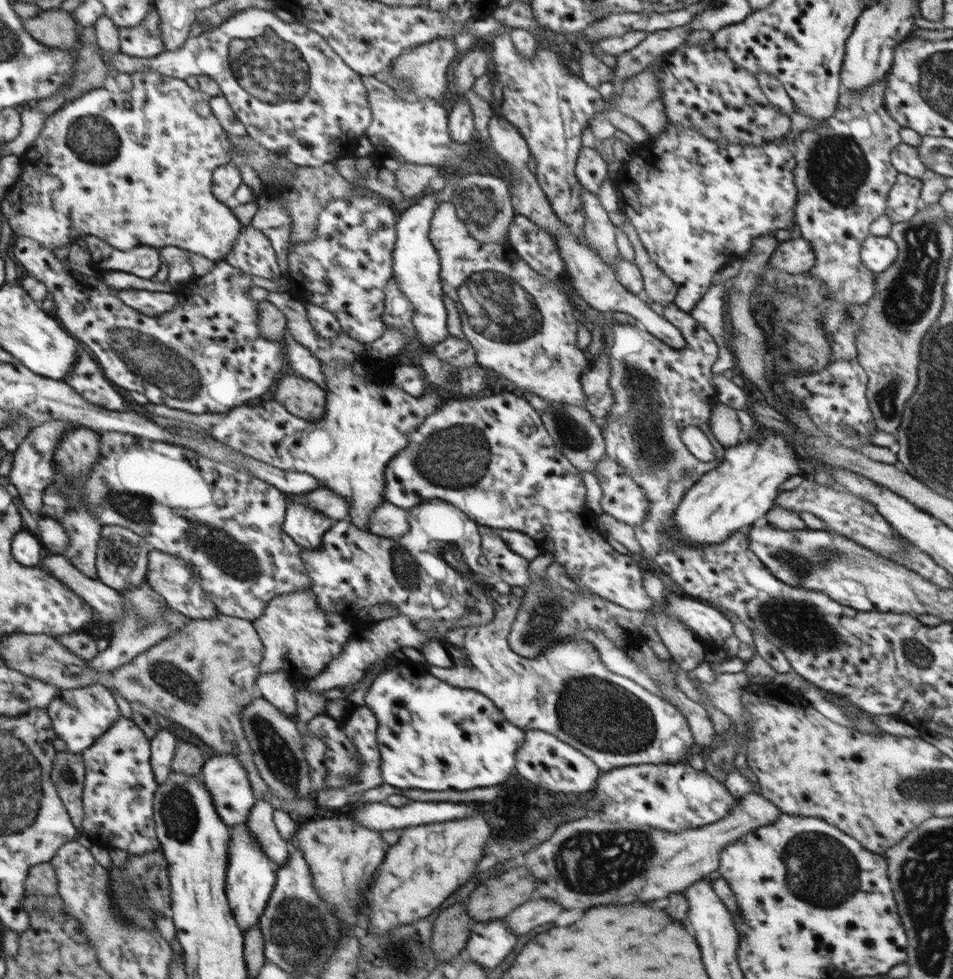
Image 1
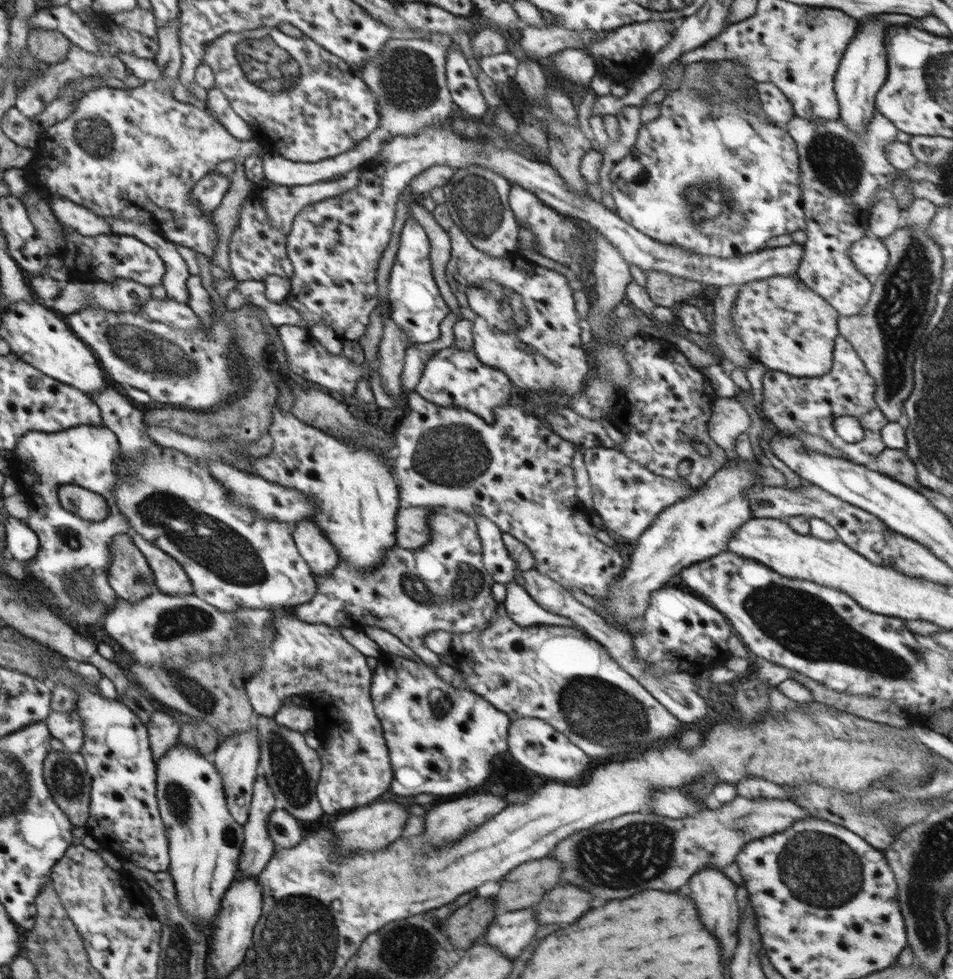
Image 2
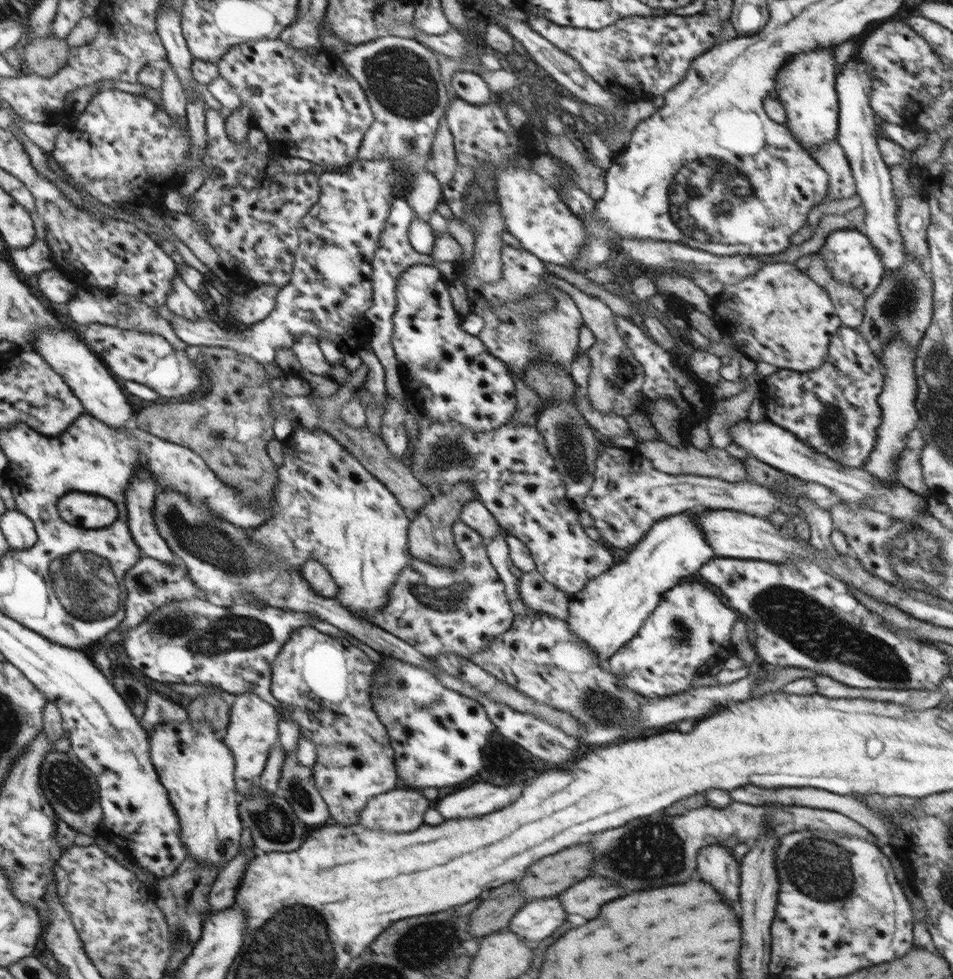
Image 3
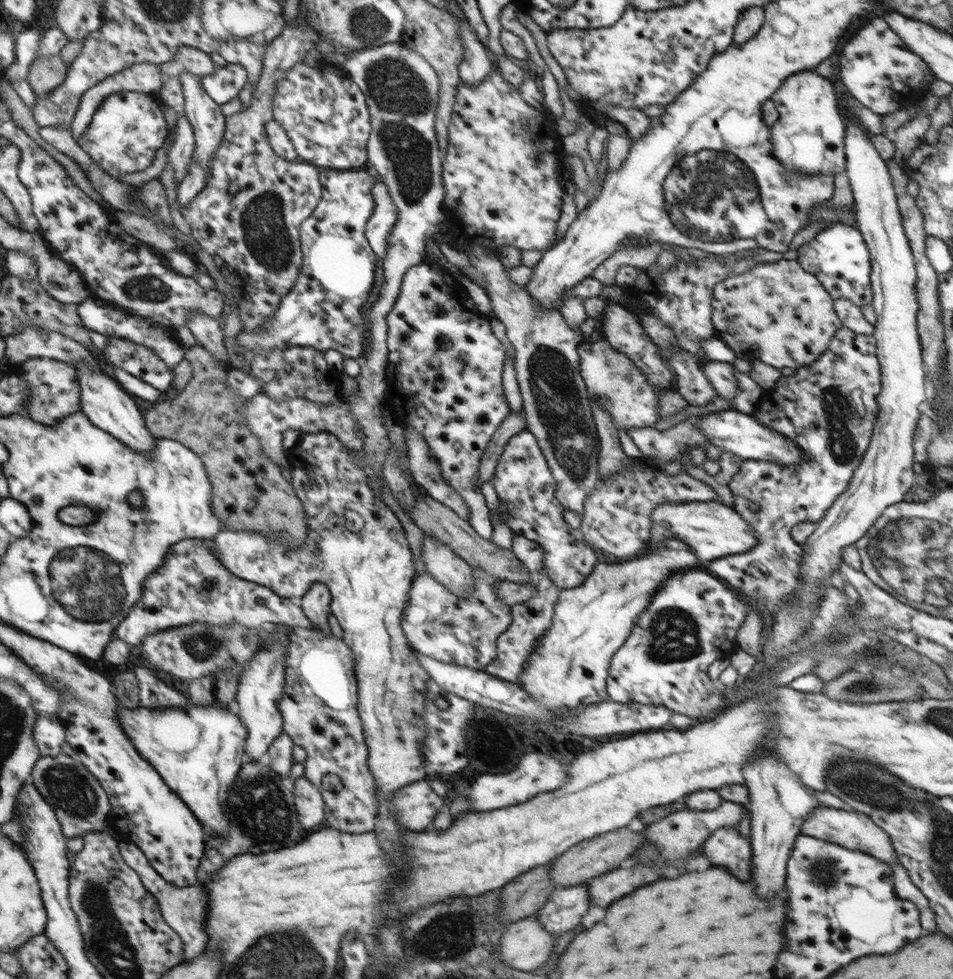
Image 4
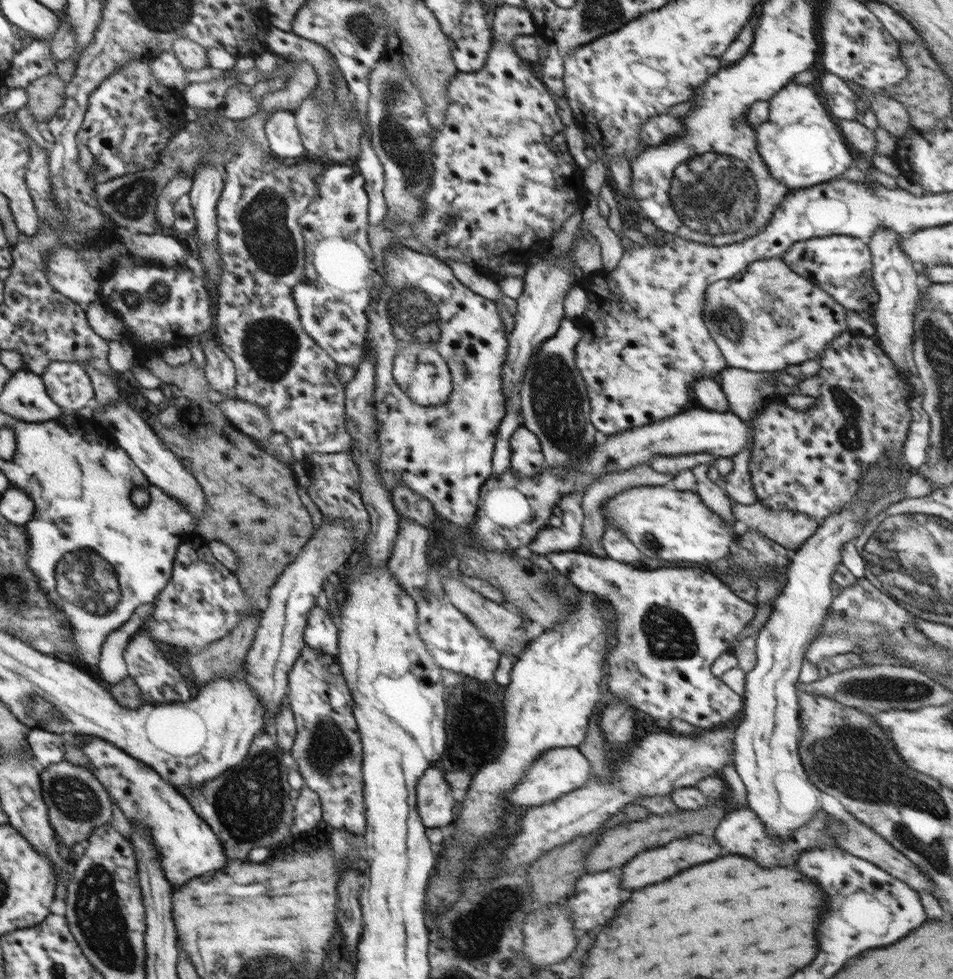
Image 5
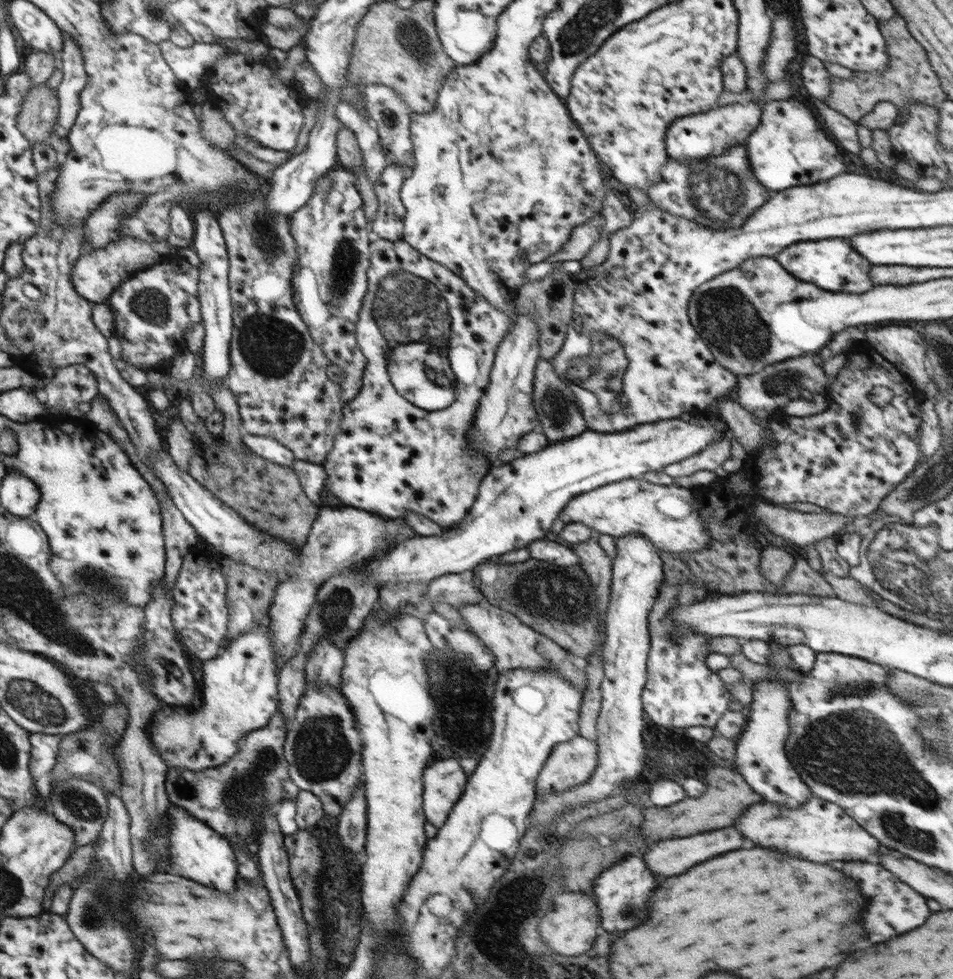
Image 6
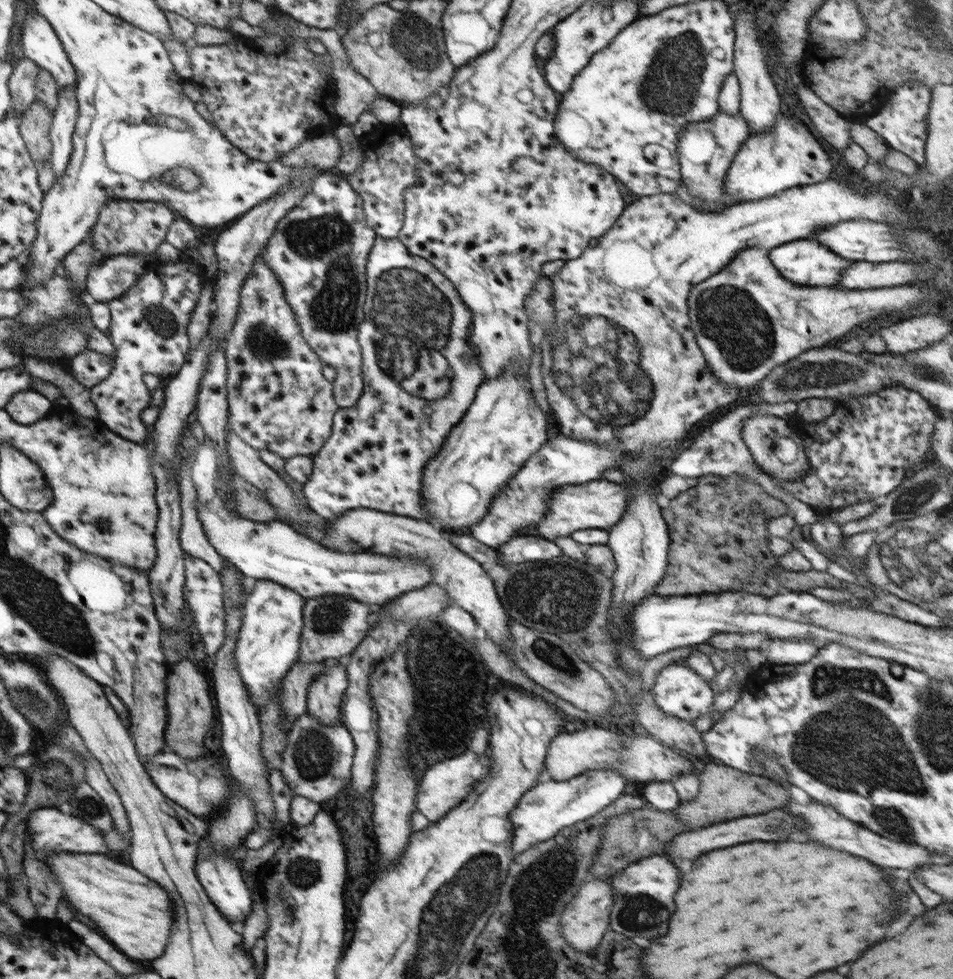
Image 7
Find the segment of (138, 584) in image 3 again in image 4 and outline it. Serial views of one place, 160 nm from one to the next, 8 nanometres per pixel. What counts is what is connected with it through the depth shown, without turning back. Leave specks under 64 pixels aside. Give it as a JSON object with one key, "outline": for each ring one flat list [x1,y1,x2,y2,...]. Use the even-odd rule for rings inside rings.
{"outline":[[185,539,167,552,165,564,157,572,147,576,143,582,142,599,114,629,111,640,140,646,148,636,194,623,216,627,230,627,240,623,248,629,272,623,293,630,314,629,312,621,304,615,304,610,296,600,278,596,267,586,234,576,227,567,220,564,204,540]]}

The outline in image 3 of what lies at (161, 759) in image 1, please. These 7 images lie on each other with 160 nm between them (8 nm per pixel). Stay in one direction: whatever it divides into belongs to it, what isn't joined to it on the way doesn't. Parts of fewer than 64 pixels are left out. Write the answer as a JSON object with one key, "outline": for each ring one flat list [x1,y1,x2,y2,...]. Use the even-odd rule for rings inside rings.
{"outline":[[150,692,147,695,147,700,148,702,146,702,146,708,142,717,142,724,145,725,147,731,151,731,153,726,159,724,189,720,186,708,171,699,164,698,158,692]]}

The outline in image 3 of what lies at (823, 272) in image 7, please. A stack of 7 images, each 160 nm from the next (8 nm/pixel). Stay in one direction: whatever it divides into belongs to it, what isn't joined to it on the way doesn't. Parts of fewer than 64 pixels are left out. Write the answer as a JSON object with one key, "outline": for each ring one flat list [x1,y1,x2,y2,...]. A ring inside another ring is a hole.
{"outline":[[838,229,832,231,825,243,817,251,825,260,825,266,831,272,831,276,844,285,852,285,866,297,872,295,880,285,883,278,883,264,878,249,870,242,870,239,860,233,858,229]]}

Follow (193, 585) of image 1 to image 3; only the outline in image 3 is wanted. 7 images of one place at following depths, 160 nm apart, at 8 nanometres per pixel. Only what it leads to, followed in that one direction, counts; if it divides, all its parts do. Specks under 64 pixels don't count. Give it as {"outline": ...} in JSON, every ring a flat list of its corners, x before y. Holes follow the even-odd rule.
{"outline":[[143,466,137,468,130,487,127,487,129,528,146,557,155,558,173,567,182,560,170,550,167,542,159,535,153,513,157,492,158,485,153,474]]}

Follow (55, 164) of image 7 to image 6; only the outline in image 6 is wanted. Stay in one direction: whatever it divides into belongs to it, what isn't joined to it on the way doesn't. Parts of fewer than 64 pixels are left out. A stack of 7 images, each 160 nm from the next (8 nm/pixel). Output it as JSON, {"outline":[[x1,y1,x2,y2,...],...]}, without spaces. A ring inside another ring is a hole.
{"outline":[[63,33,63,49,60,52,60,69,64,78,56,88,59,102,59,113,53,132,60,138,70,133,79,111,79,96,87,81,84,70,81,48,75,43,73,36]]}

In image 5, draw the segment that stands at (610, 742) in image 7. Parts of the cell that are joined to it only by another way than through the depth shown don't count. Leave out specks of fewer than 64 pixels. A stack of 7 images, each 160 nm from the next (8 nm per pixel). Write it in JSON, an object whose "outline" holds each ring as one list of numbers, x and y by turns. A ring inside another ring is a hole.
{"outline":[[578,747,554,748,546,751,532,763,530,768,527,768,521,782,507,792,503,800,520,806,540,806,560,798,563,794,582,788,592,772,591,762,579,752]]}

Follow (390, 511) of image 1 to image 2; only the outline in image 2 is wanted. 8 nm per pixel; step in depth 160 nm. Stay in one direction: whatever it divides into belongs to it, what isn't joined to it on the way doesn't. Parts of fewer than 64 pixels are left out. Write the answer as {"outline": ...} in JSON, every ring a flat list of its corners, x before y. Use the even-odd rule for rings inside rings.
{"outline":[[401,505,396,513,397,546,414,550,428,544,431,534,429,518,433,511,431,506]]}

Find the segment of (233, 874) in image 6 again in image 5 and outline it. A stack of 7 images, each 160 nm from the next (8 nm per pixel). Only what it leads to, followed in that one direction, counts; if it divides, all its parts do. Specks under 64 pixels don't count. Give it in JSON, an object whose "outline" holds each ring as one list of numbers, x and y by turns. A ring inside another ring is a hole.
{"outline":[[76,735,88,742,82,752,88,758,90,771,116,800,130,823,146,827,153,836,163,871,172,885,183,885,227,865,229,858,216,833,174,786,166,784,154,769,132,758,110,741,94,735]]}

